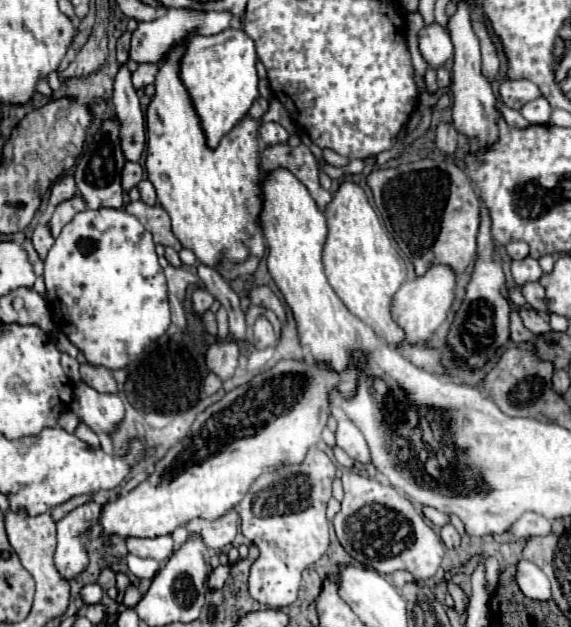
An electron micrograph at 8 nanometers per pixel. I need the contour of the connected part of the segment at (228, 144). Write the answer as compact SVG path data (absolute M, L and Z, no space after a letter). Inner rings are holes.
M174 48L156 76L156 94L146 112L148 126L148 180L156 188L158 204L172 218L172 232L190 248L196 258L210 268L216 268L224 280L234 280L240 276L252 276L264 254L264 236L258 226L258 214L262 210L260 192L260 142L258 142L258 122L246 116L230 134L220 140L216 150L206 146L200 120L194 112L192 100L178 76L178 64L182 58L182 48ZM228 242L244 242L250 250L250 258L242 264L222 264L220 250Z

